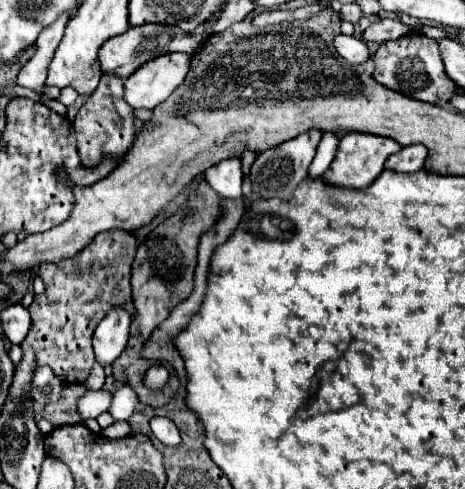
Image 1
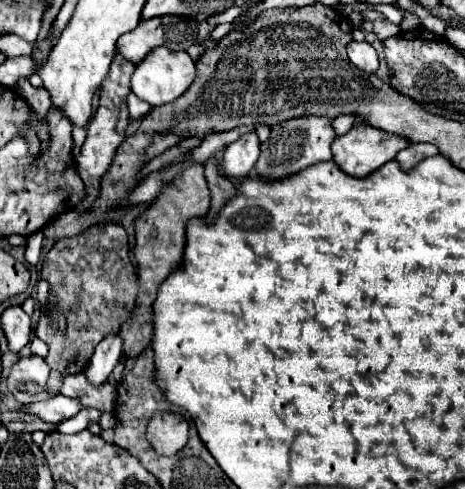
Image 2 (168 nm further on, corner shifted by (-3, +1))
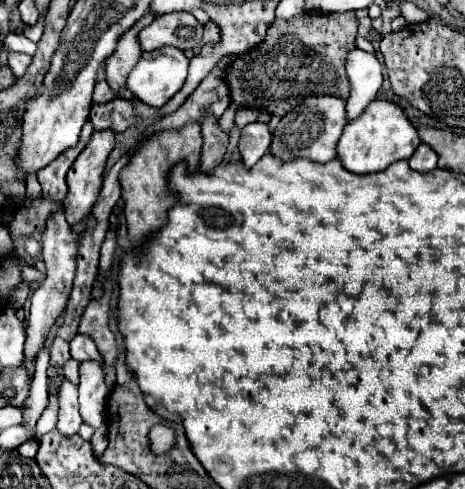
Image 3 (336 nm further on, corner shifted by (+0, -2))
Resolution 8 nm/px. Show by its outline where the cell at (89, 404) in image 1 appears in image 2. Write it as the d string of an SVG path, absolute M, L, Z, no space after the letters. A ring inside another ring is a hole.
M61 394L47 398L43 402L33 402L33 404L21 406L21 412L41 418L43 422L49 422L49 424L59 424L59 422L75 416L79 410L81 410L81 406L77 404L77 400L69 400Z

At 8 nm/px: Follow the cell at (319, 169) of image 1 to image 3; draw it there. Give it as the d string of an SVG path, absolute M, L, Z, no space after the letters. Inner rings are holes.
M352 49L346 59L346 71L350 79L350 97L346 103L348 123L362 115L370 101L374 101L382 85L382 65L374 53Z

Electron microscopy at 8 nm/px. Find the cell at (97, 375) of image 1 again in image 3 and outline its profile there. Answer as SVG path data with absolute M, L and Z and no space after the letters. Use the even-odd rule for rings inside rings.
M64 379L60 385L60 413L58 413L58 425L56 429L62 435L74 435L80 429L80 411L78 411L78 387Z

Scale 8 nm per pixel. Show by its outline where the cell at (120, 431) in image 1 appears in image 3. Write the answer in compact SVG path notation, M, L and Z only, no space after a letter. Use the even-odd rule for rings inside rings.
M106 427L94 431L90 443L92 443L92 447L94 447L94 455L100 457L100 455L104 453L104 449L106 449Z

